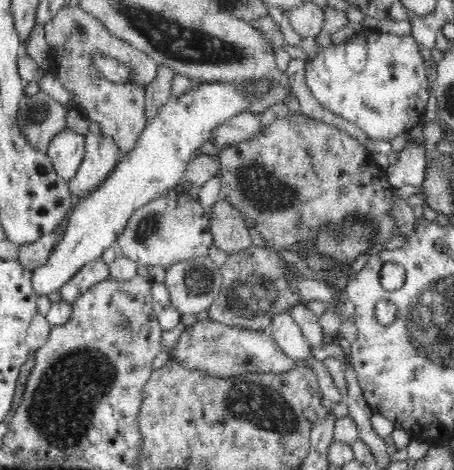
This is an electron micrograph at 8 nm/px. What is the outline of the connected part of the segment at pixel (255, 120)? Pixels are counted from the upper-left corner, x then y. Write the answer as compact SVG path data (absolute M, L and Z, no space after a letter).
M242 111L217 125L205 142L212 143L216 149L226 148L247 140L262 131L262 127L260 115Z

